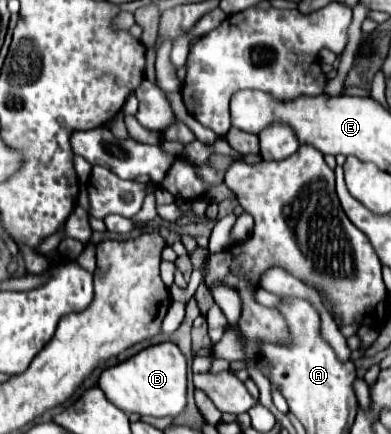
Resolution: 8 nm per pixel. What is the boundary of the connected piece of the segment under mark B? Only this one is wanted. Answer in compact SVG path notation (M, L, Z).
M164 341L142 349L134 357L114 367L104 369L98 377L98 387L108 397L108 401L112 401L126 415L140 413L152 417L176 417L186 407L186 371L188 363L184 353L178 349L178 345Z

